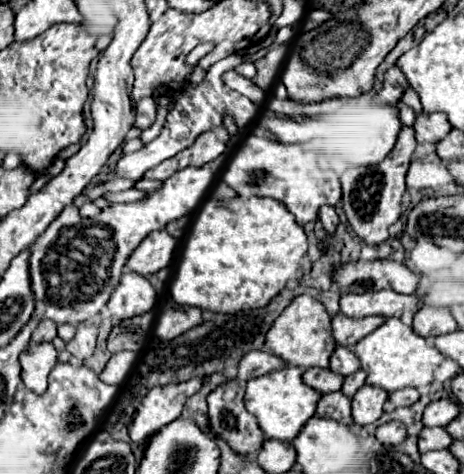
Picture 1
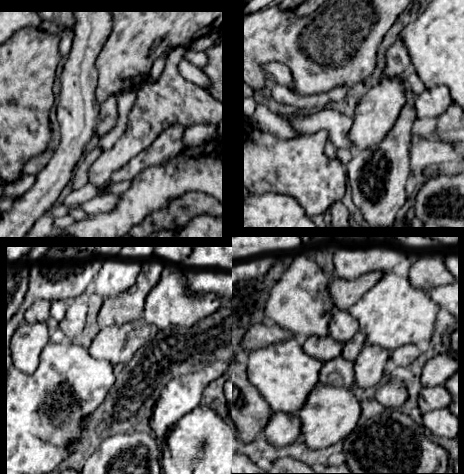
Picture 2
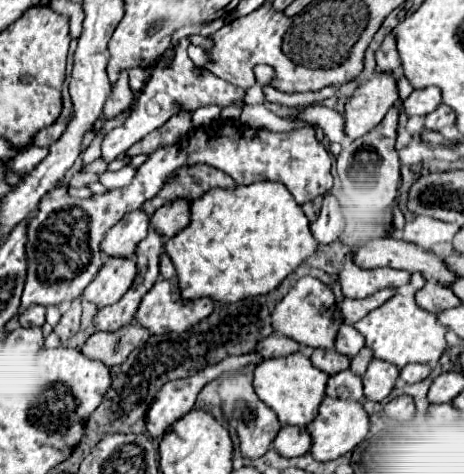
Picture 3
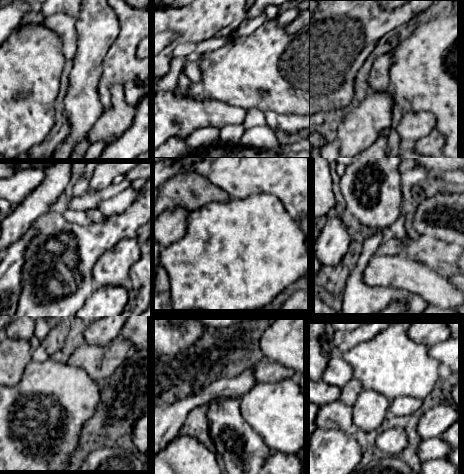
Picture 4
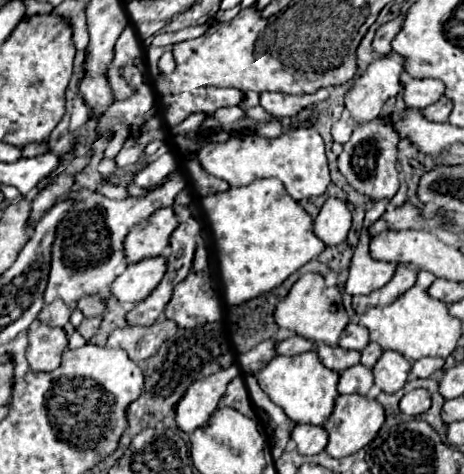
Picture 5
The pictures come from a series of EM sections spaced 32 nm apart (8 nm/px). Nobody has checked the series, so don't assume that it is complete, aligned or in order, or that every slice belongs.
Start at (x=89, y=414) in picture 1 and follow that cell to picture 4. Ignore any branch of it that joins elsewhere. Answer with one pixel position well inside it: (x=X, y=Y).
(x=20, y=435)

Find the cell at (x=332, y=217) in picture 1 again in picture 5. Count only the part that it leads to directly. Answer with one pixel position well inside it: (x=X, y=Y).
(x=333, y=222)

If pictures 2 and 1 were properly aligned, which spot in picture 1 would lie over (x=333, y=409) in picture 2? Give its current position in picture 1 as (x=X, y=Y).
(x=333, y=442)

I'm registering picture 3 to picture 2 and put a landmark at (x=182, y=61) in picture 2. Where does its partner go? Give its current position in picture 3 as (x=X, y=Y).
(x=193, y=45)

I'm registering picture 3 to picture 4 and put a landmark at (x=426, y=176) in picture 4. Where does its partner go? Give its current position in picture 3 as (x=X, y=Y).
(x=423, y=156)

